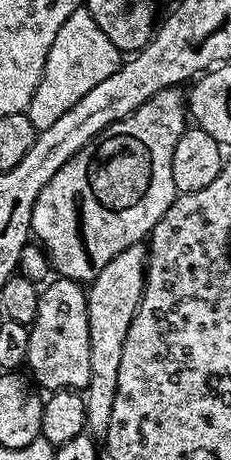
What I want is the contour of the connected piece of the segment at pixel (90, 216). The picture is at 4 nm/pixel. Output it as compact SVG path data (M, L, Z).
M168 87L155 97L143 101L135 113L116 119L106 131L102 131L92 143L88 143L39 193L31 217L31 231L36 242L44 247L54 272L62 279L75 279L85 285L97 276L123 249L142 242L153 227L171 209L178 197L175 173L171 173L171 161L175 157L175 145L187 130L187 95L181 87Z

